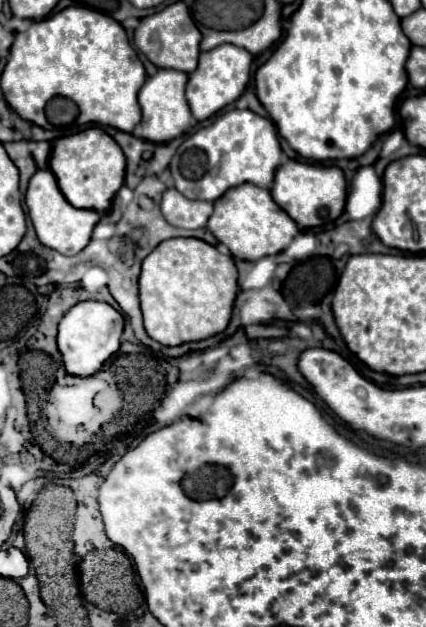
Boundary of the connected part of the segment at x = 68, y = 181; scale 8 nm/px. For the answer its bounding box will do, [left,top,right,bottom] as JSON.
[50,127,126,213]

